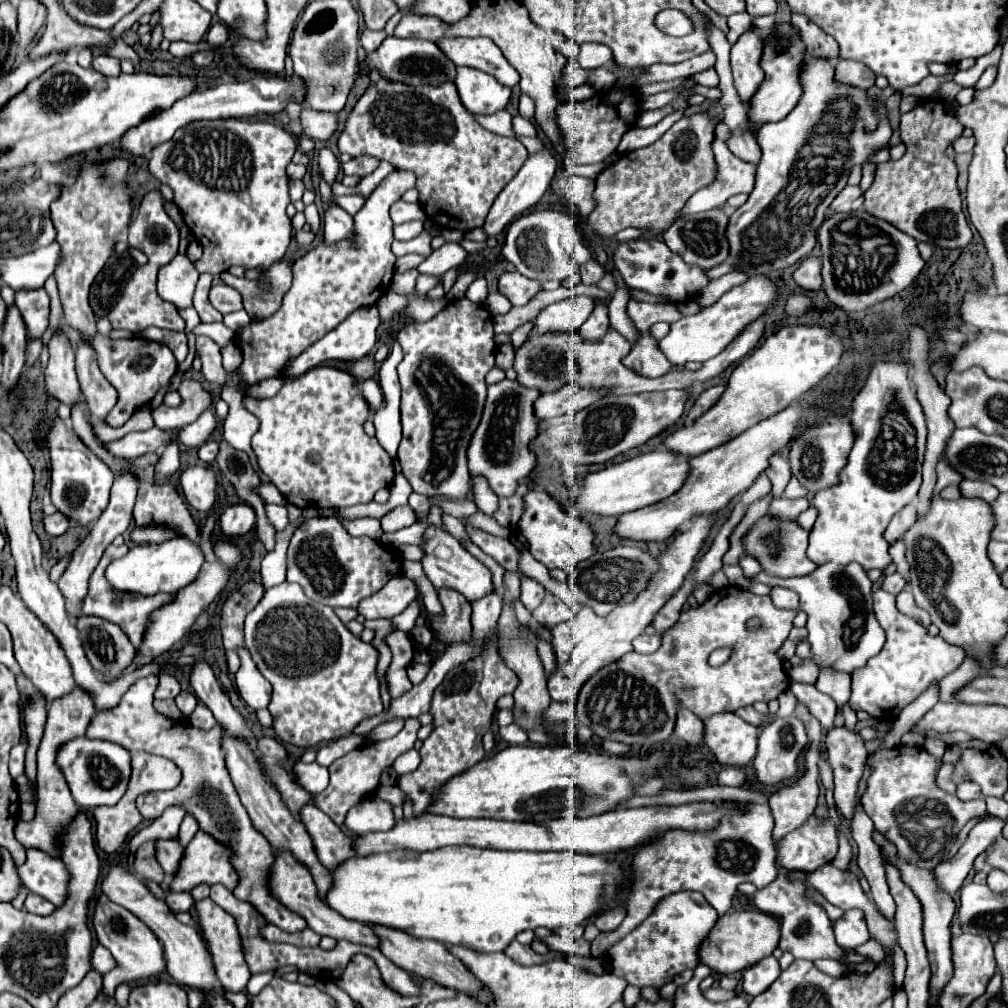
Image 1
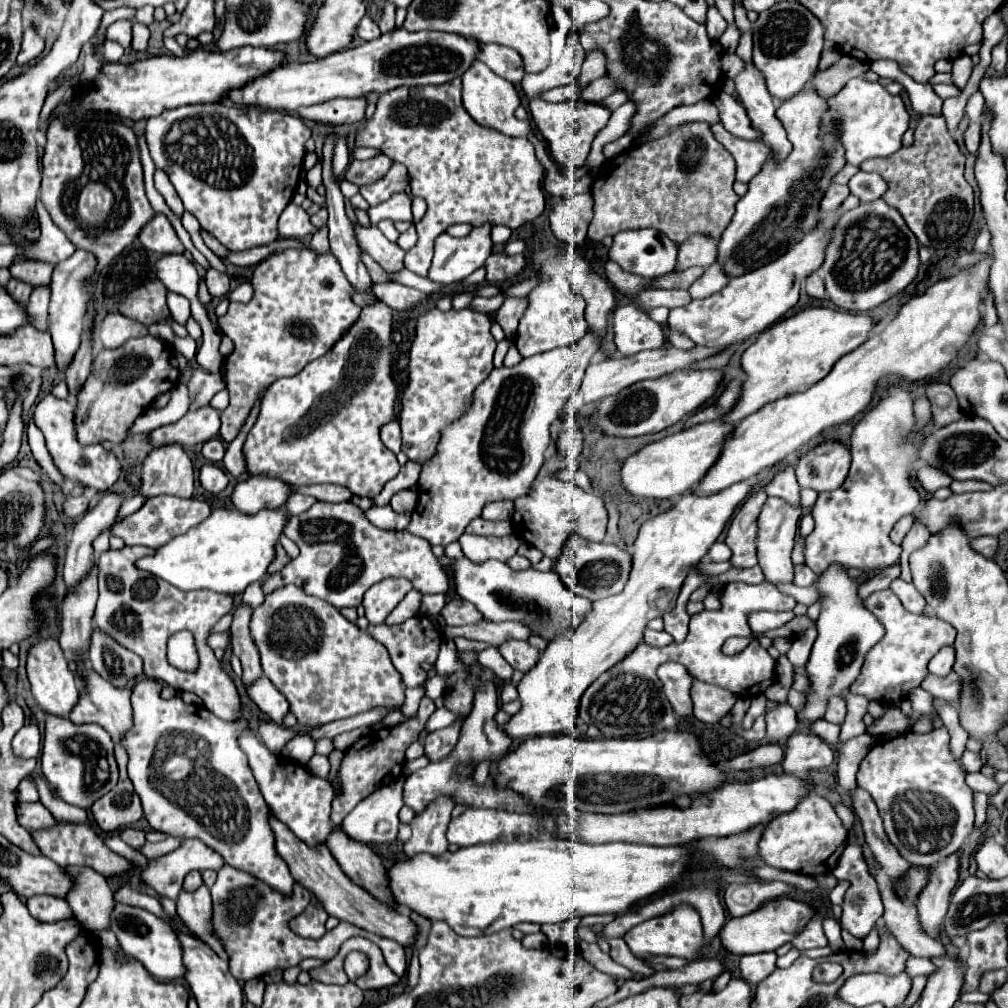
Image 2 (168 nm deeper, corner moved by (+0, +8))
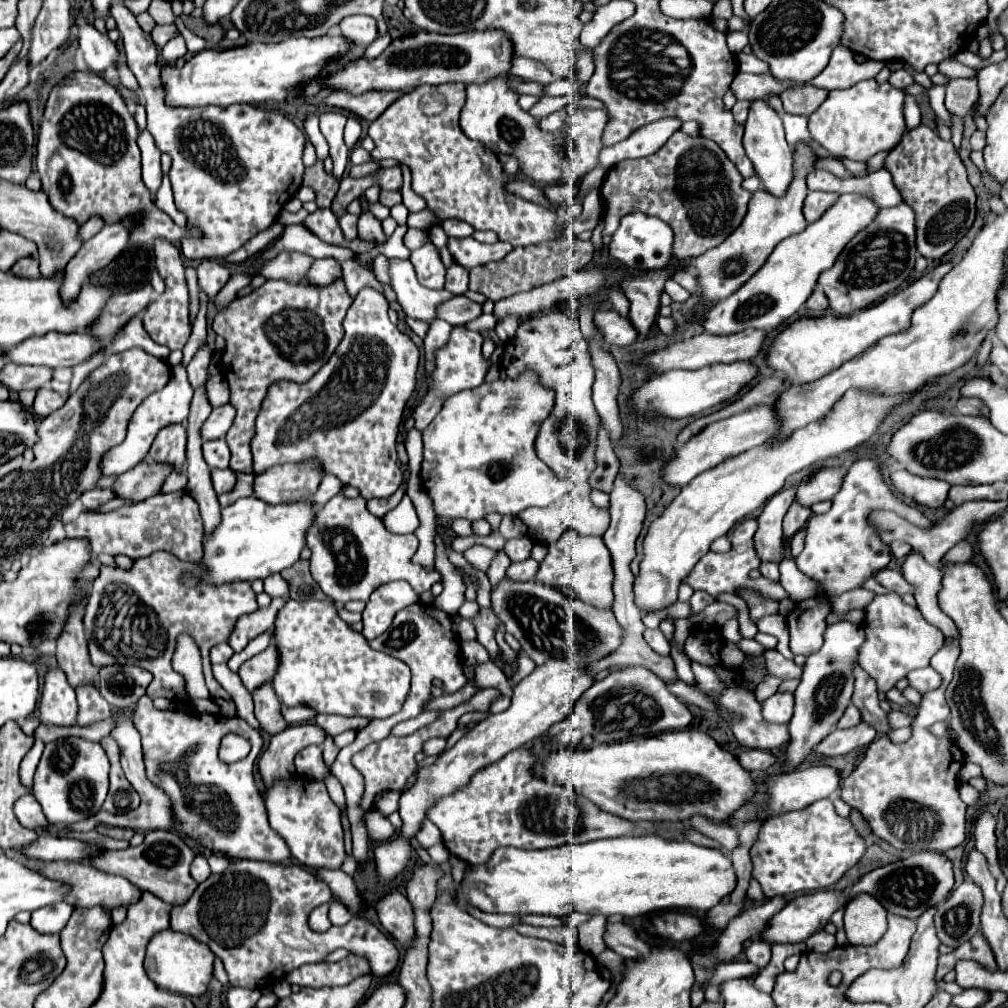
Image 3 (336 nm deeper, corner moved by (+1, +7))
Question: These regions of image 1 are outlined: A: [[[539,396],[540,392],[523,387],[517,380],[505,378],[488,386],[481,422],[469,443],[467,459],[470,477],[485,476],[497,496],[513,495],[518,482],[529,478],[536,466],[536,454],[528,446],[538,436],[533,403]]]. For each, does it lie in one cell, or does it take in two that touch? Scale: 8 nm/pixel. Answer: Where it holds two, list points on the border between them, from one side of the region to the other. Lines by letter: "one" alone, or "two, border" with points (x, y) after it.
A: one

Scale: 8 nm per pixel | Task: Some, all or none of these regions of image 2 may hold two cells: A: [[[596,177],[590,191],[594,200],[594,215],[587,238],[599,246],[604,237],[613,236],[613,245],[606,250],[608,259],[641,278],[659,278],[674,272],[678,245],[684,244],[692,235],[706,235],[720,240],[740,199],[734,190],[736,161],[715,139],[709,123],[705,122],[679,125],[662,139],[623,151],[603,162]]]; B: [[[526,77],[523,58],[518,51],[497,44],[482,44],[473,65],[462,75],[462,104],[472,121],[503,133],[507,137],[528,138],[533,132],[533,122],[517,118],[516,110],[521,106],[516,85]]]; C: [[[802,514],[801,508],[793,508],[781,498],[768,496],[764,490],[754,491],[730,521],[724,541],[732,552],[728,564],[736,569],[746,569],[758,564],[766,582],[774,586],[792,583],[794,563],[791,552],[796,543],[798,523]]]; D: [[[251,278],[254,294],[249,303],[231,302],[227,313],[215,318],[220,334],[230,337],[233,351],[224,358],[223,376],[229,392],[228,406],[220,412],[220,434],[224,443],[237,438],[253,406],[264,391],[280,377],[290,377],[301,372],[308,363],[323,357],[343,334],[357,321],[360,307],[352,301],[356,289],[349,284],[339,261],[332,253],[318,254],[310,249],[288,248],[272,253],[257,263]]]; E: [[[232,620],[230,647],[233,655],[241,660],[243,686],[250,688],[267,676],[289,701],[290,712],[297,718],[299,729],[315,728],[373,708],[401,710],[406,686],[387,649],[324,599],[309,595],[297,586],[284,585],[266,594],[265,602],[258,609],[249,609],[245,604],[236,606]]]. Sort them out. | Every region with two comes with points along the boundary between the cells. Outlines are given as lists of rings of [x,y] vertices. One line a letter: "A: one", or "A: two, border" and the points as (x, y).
A: two, border (613, 236), (620, 230), (649, 227), (658, 229), (677, 245)
B: two, border (476, 60), (479, 59), (484, 62), (495, 73), (503, 76), (515, 85)
C: two, border (768, 496), (761, 505), (756, 519), (755, 556), (757, 563)
D: one
E: two, border (252, 610), (249, 630), (258, 649), (259, 662), (264, 675)

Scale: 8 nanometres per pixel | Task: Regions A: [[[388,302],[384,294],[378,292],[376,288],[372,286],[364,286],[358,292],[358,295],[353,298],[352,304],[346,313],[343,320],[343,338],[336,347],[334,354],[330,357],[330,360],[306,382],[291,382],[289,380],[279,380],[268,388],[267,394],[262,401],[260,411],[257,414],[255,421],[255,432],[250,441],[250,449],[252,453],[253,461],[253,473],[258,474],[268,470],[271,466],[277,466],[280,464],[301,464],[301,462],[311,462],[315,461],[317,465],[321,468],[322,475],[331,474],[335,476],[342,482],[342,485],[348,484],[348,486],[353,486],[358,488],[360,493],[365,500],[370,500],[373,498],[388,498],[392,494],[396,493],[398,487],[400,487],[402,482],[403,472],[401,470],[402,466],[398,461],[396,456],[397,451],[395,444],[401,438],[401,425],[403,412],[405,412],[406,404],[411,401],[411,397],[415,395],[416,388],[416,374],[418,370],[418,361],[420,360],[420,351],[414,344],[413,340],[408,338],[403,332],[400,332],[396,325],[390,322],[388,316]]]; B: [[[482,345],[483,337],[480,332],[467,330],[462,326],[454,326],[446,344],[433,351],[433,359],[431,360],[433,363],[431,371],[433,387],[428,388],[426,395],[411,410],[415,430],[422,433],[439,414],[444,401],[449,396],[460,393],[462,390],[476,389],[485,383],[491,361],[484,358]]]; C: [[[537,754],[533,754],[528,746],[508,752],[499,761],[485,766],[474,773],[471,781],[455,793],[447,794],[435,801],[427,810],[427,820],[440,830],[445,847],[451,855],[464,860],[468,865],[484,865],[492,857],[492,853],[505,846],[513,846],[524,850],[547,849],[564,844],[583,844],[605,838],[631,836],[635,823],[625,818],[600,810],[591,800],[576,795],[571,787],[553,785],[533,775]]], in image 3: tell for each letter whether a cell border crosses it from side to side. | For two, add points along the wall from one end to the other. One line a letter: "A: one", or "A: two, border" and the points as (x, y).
A: one
B: one
C: one

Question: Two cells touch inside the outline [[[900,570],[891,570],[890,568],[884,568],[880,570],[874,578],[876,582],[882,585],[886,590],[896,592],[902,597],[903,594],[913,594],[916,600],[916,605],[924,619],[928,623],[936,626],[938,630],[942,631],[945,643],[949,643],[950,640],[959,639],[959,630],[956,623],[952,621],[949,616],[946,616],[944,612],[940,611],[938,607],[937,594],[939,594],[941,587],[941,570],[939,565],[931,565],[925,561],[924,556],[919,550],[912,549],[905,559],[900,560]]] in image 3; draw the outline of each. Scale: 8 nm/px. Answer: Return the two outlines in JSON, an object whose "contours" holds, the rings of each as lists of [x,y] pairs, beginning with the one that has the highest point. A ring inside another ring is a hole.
{"contours":[[[[912,549],[905,559],[900,560],[900,571],[908,583],[915,587],[914,598],[924,619],[942,631],[945,643],[959,639],[956,623],[940,611],[937,594],[941,587],[941,570],[939,565],[931,565],[925,561],[919,550]]],[[[884,568],[873,577],[886,590],[896,592],[900,597],[903,594],[914,594],[915,587],[904,579],[899,569],[891,570],[890,568]]]]}

